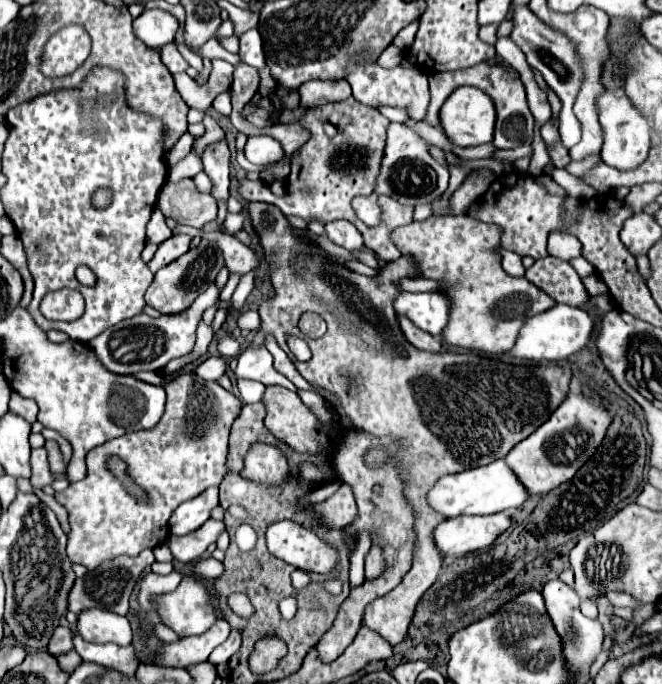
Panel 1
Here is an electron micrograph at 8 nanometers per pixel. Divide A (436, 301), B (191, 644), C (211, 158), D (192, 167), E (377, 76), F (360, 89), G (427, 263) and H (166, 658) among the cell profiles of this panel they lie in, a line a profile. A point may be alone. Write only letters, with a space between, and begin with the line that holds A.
A
B H
C
D
E F
G

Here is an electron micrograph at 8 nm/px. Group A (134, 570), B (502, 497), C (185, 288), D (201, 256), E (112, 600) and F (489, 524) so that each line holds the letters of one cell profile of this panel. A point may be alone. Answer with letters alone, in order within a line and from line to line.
A E
B
C D
F

